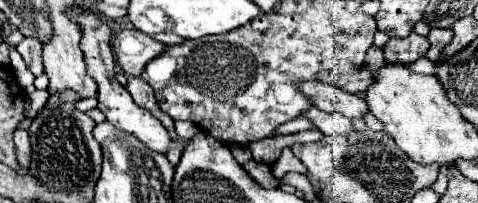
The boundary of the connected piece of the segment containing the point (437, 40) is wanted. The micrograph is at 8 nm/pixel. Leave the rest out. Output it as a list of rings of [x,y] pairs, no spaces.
[[[430,29],[430,33],[428,33],[430,49],[428,49],[426,57],[428,57],[430,61],[438,61],[444,45],[448,45],[448,43],[452,41],[452,35],[454,35],[452,29]]]

